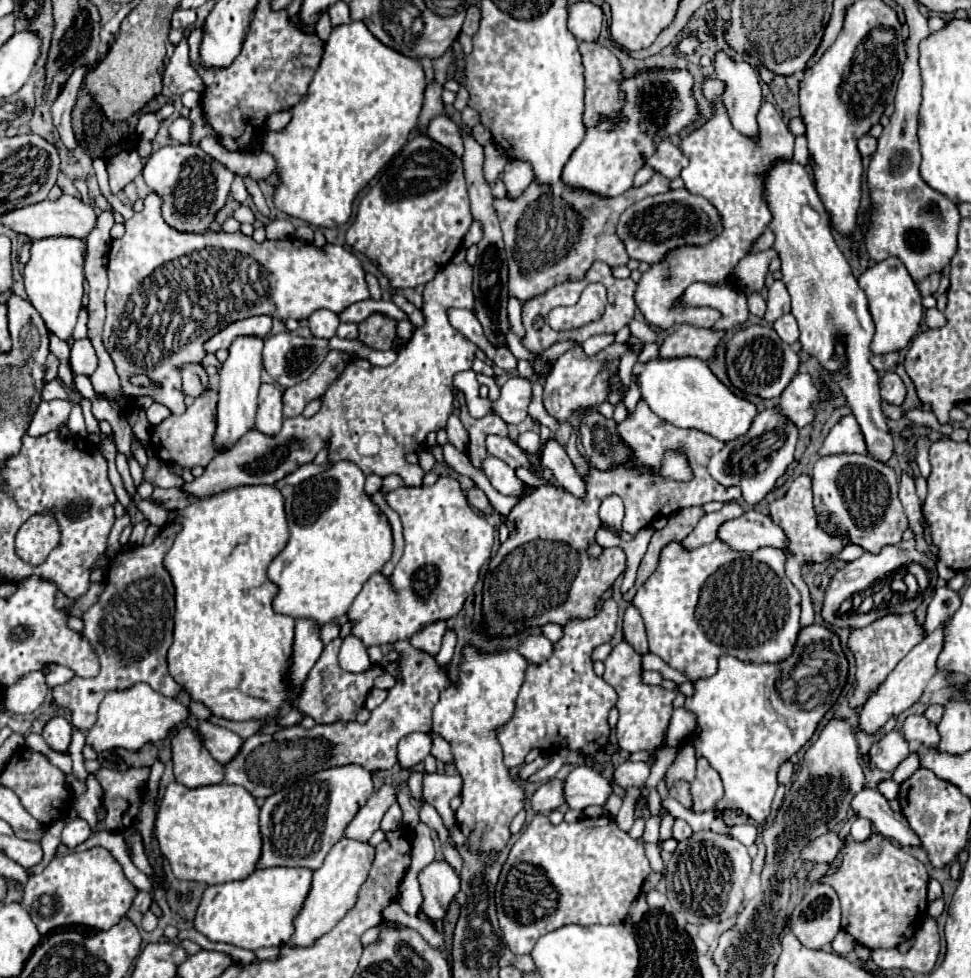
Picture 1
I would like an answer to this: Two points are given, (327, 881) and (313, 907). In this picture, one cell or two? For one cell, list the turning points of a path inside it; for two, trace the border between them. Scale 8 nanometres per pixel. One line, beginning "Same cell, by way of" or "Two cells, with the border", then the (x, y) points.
Same cell, by way of (318, 890)

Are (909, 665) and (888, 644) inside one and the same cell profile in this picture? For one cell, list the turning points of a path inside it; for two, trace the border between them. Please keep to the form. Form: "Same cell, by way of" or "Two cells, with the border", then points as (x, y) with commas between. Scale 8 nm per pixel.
Two cells, with the border (857, 713), (866, 705), (870, 696), (875, 691), (878, 691), (882, 682), (894, 670), (898, 662), (916, 644), (919, 644), (925, 638), (925, 635)

